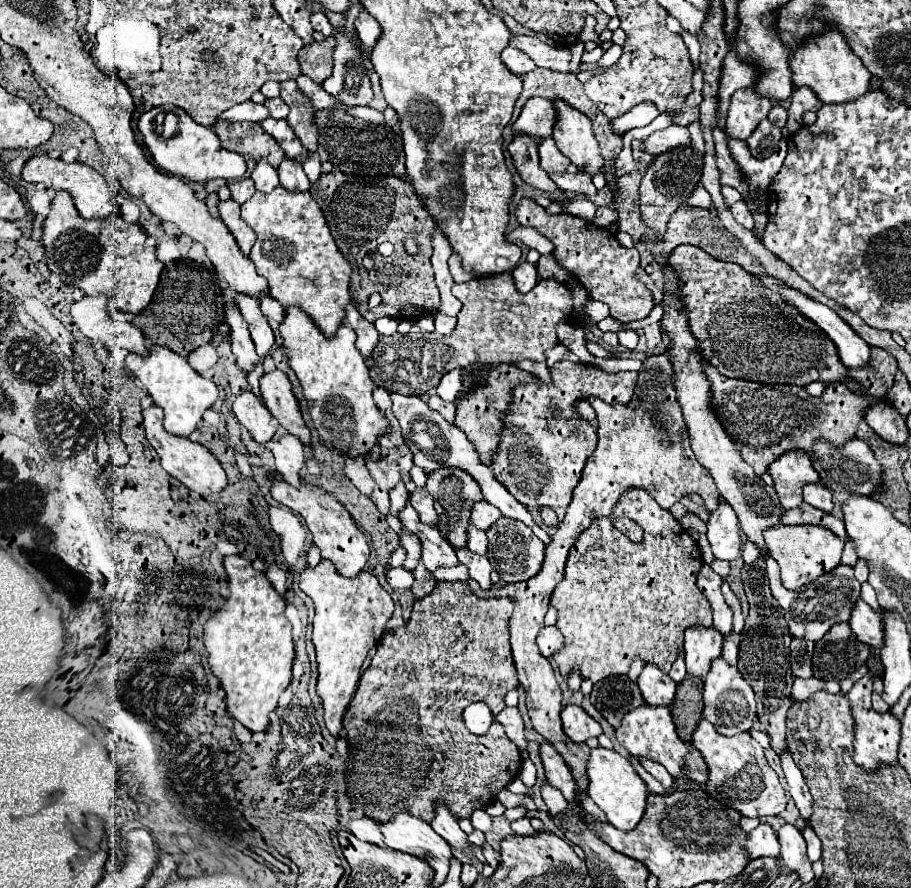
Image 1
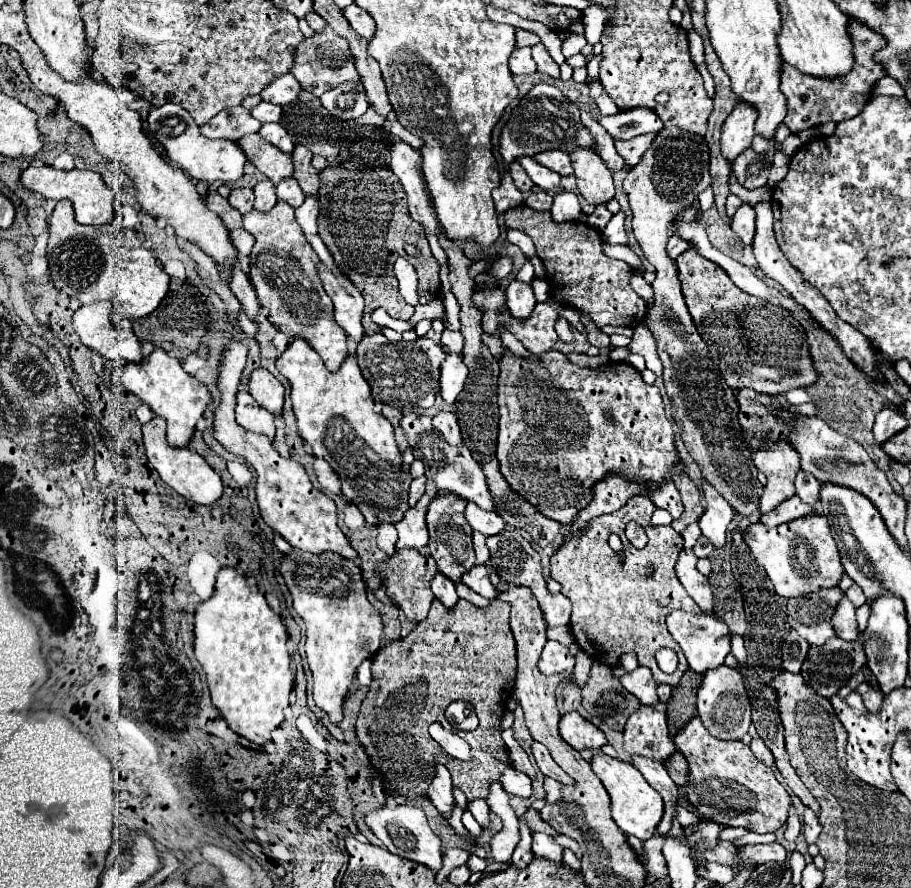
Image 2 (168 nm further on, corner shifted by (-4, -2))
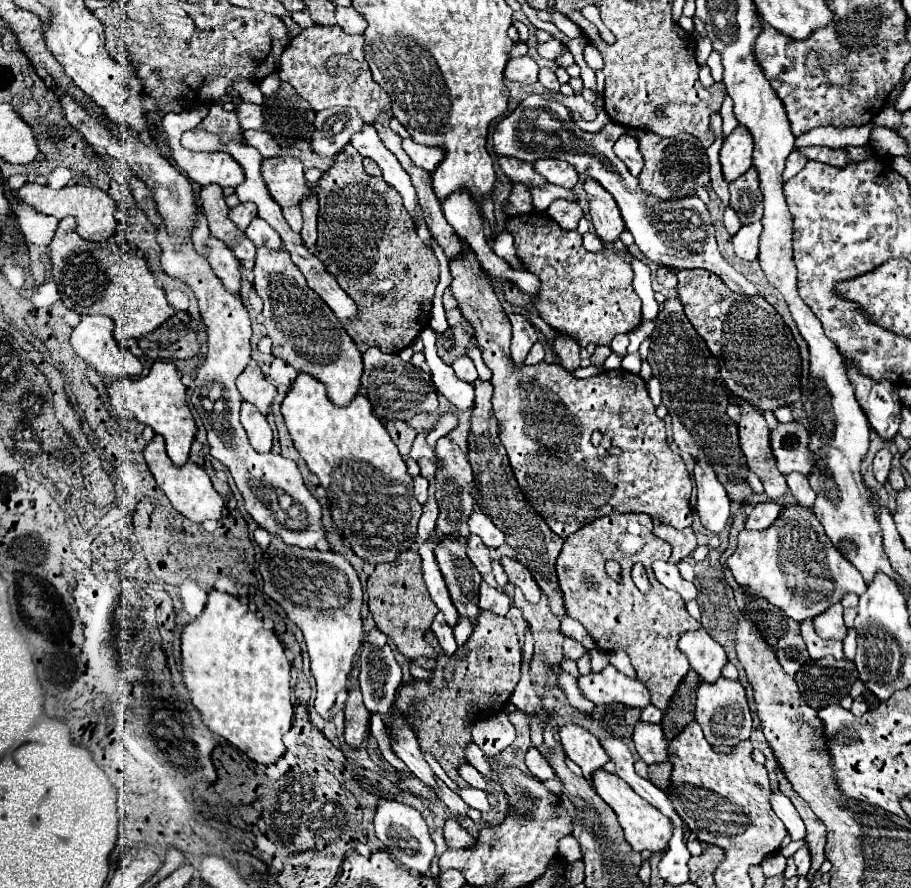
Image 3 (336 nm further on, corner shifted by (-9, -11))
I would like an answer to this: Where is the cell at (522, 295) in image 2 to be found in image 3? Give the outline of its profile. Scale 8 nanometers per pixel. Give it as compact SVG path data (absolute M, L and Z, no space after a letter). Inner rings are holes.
M510 314L512 322L512 360L514 364L524 362L528 350L538 340L534 324L522 314Z

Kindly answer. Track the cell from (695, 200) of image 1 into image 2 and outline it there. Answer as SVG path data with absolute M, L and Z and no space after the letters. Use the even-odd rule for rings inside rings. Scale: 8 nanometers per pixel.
M671 235L669 237L669 241L667 241L667 255L671 257L671 259L675 259L675 257L679 257L683 251L687 251L691 245L687 243L687 241L683 241L679 235Z

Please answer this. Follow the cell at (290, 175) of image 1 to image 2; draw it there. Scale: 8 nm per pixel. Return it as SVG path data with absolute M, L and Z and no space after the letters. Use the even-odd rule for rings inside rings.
M289 177L289 179L283 181L283 183L279 183L277 189L275 189L275 195L277 195L277 199L289 203L289 205L295 207L295 209L297 209L299 205L303 205L303 201L305 201L303 191L299 189L299 183L297 183L293 177Z

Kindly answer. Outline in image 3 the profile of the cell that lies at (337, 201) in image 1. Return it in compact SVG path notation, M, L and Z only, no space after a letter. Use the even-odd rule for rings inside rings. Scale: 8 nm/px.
M346 146L340 152L316 190L320 202L316 256L358 304L358 318L348 322L346 332L360 352L370 346L380 346L382 352L400 352L430 322L440 272L436 254L418 238L400 194L384 178L366 174L362 156L354 148Z

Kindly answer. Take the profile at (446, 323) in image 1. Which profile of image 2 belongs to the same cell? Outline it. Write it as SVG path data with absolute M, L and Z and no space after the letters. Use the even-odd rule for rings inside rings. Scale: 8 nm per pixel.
M445 329L443 337L441 337L441 345L445 349L455 351L457 355L461 355L461 351L463 351L463 335L461 335L461 331L449 331L449 329Z

